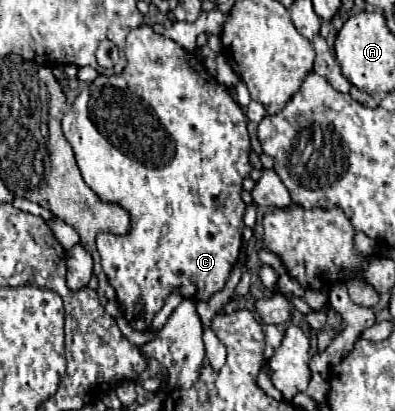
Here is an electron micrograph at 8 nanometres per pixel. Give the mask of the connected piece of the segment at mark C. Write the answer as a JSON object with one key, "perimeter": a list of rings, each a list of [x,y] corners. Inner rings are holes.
{"perimeter":[[[146,24],[134,28],[128,32],[126,38],[126,58],[128,58],[128,66],[124,68],[122,74],[118,76],[98,76],[88,88],[84,88],[80,92],[80,96],[74,100],[70,112],[62,118],[62,130],[66,140],[72,144],[74,154],[76,154],[76,162],[78,168],[82,172],[84,182],[104,200],[104,202],[118,202],[124,210],[128,210],[130,214],[130,224],[132,230],[124,236],[120,236],[120,246],[98,246],[98,254],[100,254],[100,264],[108,276],[110,286],[116,290],[116,298],[118,304],[124,312],[124,316],[128,320],[136,320],[138,314],[142,318],[148,318],[148,322],[154,318],[154,314],[164,306],[164,300],[168,294],[180,290],[184,298],[190,300],[208,300],[212,294],[216,294],[218,290],[224,288],[232,266],[238,260],[240,254],[240,246],[242,246],[242,230],[244,222],[242,222],[242,214],[244,214],[244,202],[240,198],[242,192],[242,180],[250,174],[252,164],[248,160],[248,150],[250,150],[250,138],[246,132],[246,124],[248,118],[242,112],[242,108],[238,106],[238,102],[232,98],[232,94],[228,92],[226,86],[220,86],[204,68],[204,64],[200,64],[200,60],[192,54],[186,52],[182,46],[178,46],[174,40],[166,38],[166,36],[158,36],[154,34],[154,30]],[[142,302],[142,310],[136,314],[134,306]]]}

